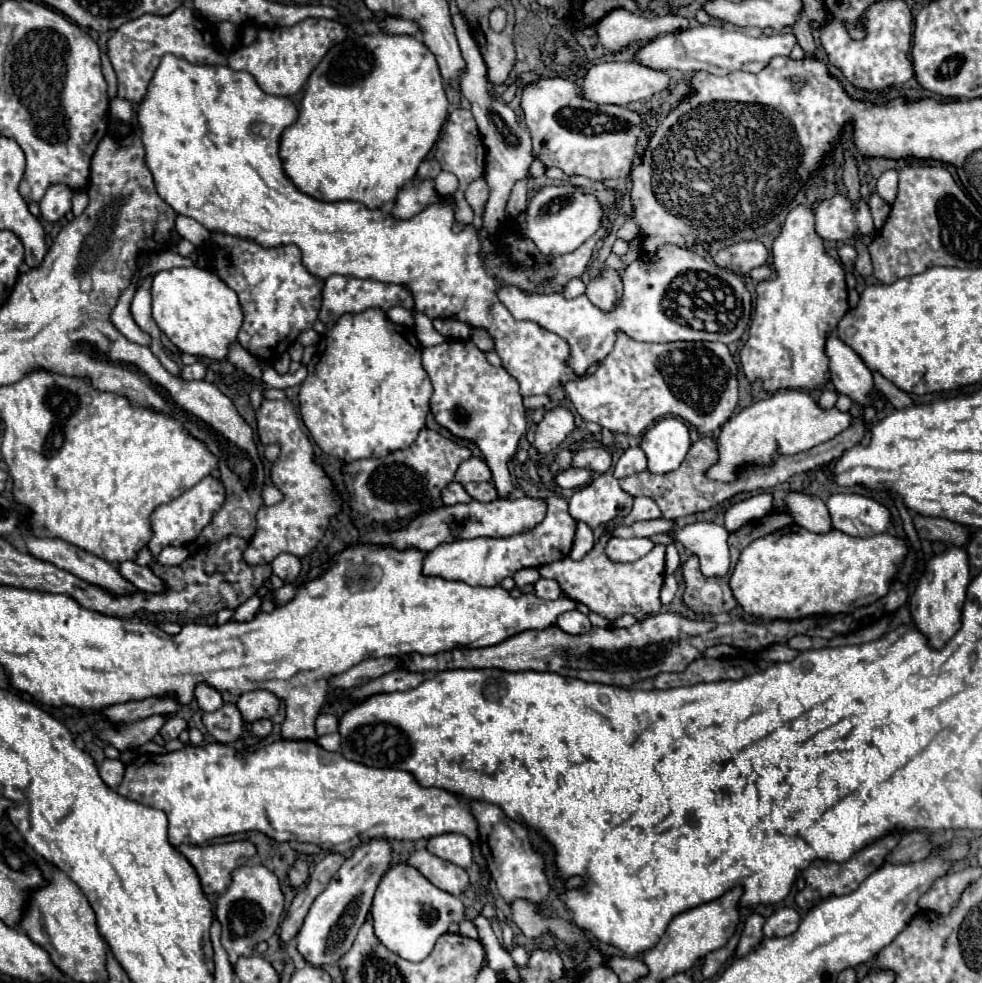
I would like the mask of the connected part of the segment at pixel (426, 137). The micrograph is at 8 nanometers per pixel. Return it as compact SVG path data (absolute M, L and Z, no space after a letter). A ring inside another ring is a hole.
M385 32L355 36L333 46L323 62L311 72L301 100L299 118L281 134L279 156L287 178L311 198L323 202L355 200L369 210L393 202L397 192L415 174L433 148L447 120L447 98L439 66L431 50L413 36L391 36Z

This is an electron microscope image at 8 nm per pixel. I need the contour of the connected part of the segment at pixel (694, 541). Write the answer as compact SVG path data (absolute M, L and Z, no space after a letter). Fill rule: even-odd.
M695 522L669 532L675 542L681 542L691 554L699 556L705 576L723 576L729 570L729 532L715 522Z

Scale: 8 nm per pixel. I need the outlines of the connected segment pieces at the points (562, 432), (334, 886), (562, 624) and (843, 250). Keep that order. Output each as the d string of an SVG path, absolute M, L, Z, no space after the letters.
M555 406L537 424L533 446L537 448L539 454L547 454L547 452L559 448L573 430L575 430L573 412L565 406Z
M371 840L355 850L351 858L343 862L343 866L337 870L337 874L331 878L329 886L315 898L313 906L309 908L309 914L305 916L303 928L297 934L297 950L309 962L311 966L327 966L335 964L341 956L345 956L365 922L375 888L383 876L383 872L391 864L391 846L387 840Z
M571 610L565 612L557 618L557 626L567 632L567 634L585 634L591 630L591 622L585 614L581 614L579 610Z
M843 244L843 246L839 248L839 258L841 258L841 264L843 264L845 268L851 268L851 266L855 264L857 252L855 252L855 248L853 248L851 244Z

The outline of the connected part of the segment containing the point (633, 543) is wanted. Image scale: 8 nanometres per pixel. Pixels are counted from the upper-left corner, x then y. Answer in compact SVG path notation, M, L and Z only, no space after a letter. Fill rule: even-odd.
M611 538L607 542L607 556L613 562L635 562L653 548L655 544L649 538Z

